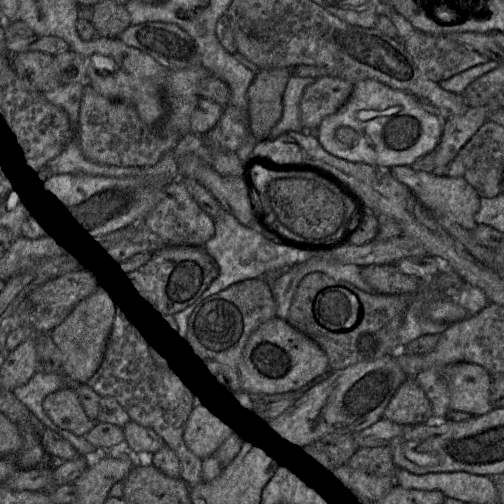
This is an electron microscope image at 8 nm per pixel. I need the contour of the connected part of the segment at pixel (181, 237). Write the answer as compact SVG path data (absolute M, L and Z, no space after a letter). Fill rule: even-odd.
M181 179L165 185L163 198L143 221L150 231L170 245L204 247L204 244L215 234L213 218L199 207Z

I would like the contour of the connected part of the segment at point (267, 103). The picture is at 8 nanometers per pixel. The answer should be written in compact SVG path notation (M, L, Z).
M297 65L292 68L263 68L248 88L249 127L257 140L269 137L273 126L280 119L282 97L289 78L292 76L328 76L327 69L314 65Z

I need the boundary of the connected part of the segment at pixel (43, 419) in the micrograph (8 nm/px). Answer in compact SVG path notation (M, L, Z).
M36 371L26 384L15 388L12 393L46 428L58 431L58 427L43 411L42 402L47 395L65 387L67 379L63 373L46 374Z

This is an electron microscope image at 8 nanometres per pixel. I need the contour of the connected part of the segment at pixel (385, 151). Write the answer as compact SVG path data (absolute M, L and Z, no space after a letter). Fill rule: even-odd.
M365 79L354 83L346 103L321 121L315 135L323 148L336 157L391 168L410 166L417 158L432 152L439 143L443 122L442 118L425 110L411 94L373 79ZM361 110L368 110L371 119L359 120L357 113ZM341 127L348 127L355 132L354 144L348 141L347 136L343 142L337 138L336 131Z

